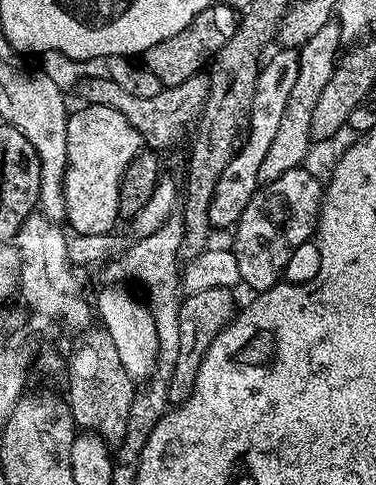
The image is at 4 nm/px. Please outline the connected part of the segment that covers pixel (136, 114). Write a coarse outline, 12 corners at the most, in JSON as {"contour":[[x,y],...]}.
{"contour":[[209,77],[138,98],[90,79],[88,103],[119,110],[153,150],[179,143],[209,97]]}

